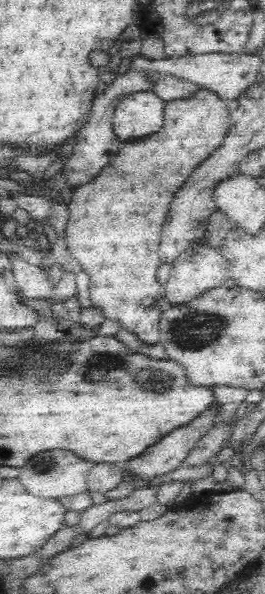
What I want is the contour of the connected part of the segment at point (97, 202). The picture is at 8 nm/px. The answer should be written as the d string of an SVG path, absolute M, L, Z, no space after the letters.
M200 89L200 93L192 99L166 103L164 119L160 133L132 141L116 155L116 159L112 161L114 171L104 173L108 179L94 178L96 181L68 194L70 219L64 235L68 251L82 266L82 272L88 275L88 299L92 303L91 308L99 309L106 321L118 321L120 328L132 333L146 347L152 347L161 341L160 319L167 306L162 283L158 279L158 243L170 203L176 193L183 189L184 183L190 179L196 167L208 159L226 137L232 135L226 101L207 89Z

